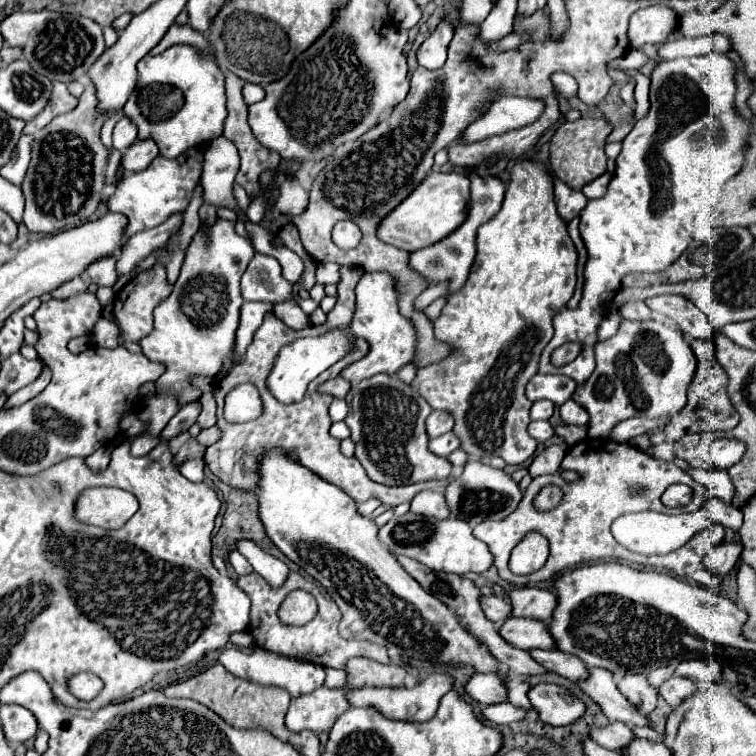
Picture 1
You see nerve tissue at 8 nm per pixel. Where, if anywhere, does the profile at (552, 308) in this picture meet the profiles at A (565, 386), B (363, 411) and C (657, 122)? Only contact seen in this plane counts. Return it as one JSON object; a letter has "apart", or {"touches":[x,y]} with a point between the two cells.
{"A":{"touches":[525,389]},"B":{"touches":[421,396]},"C":{"touches":[551,338]}}

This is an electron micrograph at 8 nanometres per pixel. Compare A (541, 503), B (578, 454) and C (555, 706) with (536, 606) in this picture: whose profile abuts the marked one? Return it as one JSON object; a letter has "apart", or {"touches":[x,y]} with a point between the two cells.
{"A":"apart","B":{"touches":[523,585]},"C":"apart"}

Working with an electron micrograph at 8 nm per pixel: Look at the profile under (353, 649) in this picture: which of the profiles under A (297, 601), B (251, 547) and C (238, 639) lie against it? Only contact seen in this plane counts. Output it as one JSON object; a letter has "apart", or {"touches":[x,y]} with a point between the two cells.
{"A":{"touches":[298,623]},"B":{"touches":[268,581]},"C":{"touches":[253,637]}}

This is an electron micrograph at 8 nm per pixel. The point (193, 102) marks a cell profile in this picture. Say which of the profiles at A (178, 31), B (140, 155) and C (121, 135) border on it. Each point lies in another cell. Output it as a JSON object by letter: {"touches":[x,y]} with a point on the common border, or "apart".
{"A":{"touches":[181,44]},"B":{"touches":[153,143]},"C":{"touches":[133,124]}}

